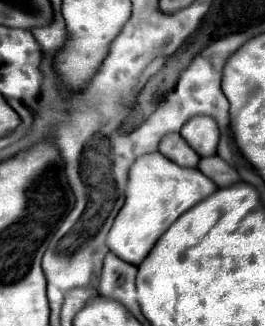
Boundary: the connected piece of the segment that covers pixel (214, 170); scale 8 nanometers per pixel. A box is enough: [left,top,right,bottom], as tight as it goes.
[199,155,241,187]

